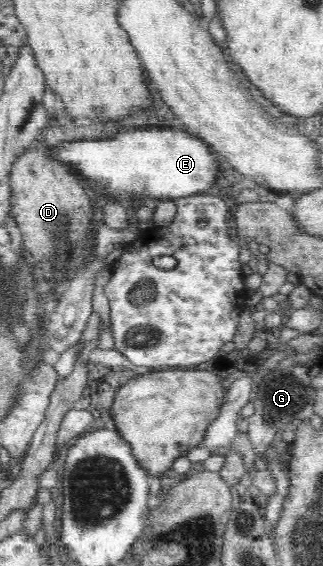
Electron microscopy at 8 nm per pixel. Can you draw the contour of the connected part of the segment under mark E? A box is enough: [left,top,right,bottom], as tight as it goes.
[56,127,221,199]

